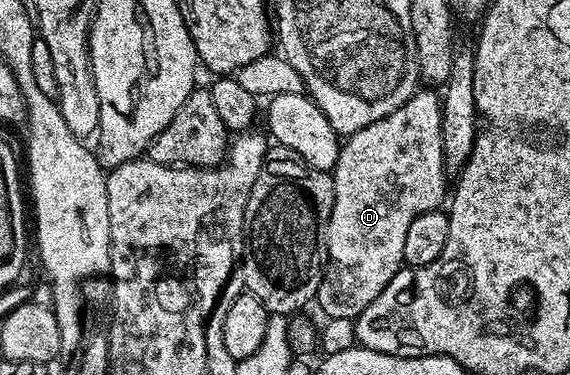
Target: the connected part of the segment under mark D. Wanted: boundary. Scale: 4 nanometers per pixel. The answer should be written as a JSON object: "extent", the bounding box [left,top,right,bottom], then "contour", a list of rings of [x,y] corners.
{"extent":[315,87,447,320],"contour":[[[425,87],[414,95],[412,95],[403,106],[395,113],[391,113],[387,117],[383,117],[379,121],[375,121],[371,125],[367,125],[363,129],[359,129],[354,135],[348,136],[342,142],[341,152],[337,158],[337,164],[332,169],[333,177],[333,208],[329,223],[326,226],[326,245],[329,250],[329,260],[322,275],[322,283],[318,287],[317,296],[315,298],[316,305],[321,306],[321,311],[325,317],[333,318],[349,318],[356,320],[359,313],[363,313],[363,309],[367,309],[367,305],[371,305],[371,301],[375,301],[375,297],[379,297],[379,293],[391,281],[391,277],[395,277],[395,273],[400,271],[405,258],[403,257],[403,244],[407,238],[407,229],[411,226],[411,221],[415,221],[415,217],[419,217],[428,211],[438,210],[446,202],[447,187],[445,191],[445,182],[447,176],[445,174],[445,162],[443,161],[443,133],[441,132],[441,95],[433,92],[432,88]]]}

